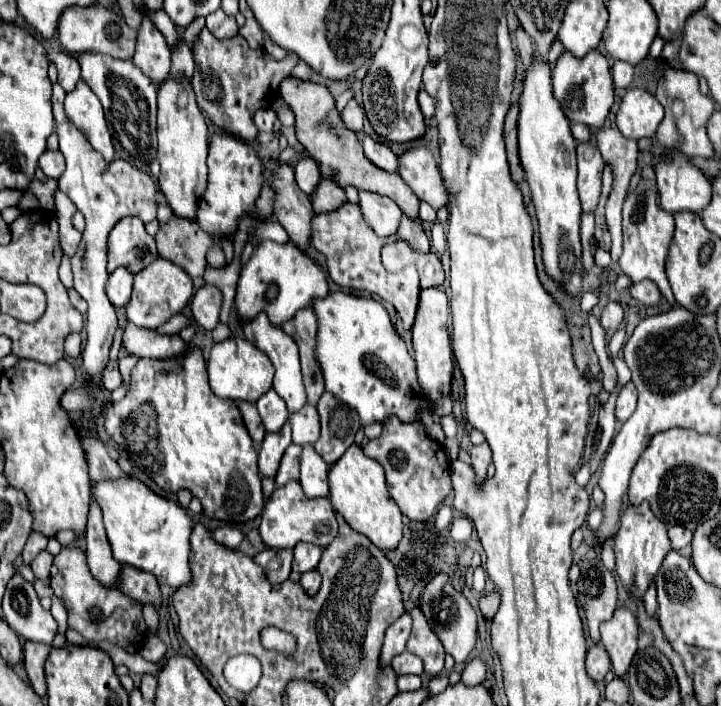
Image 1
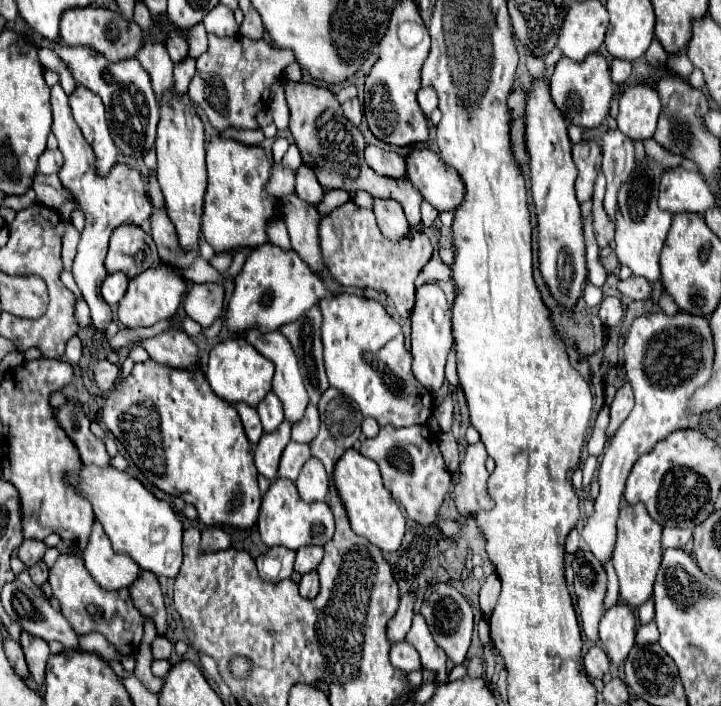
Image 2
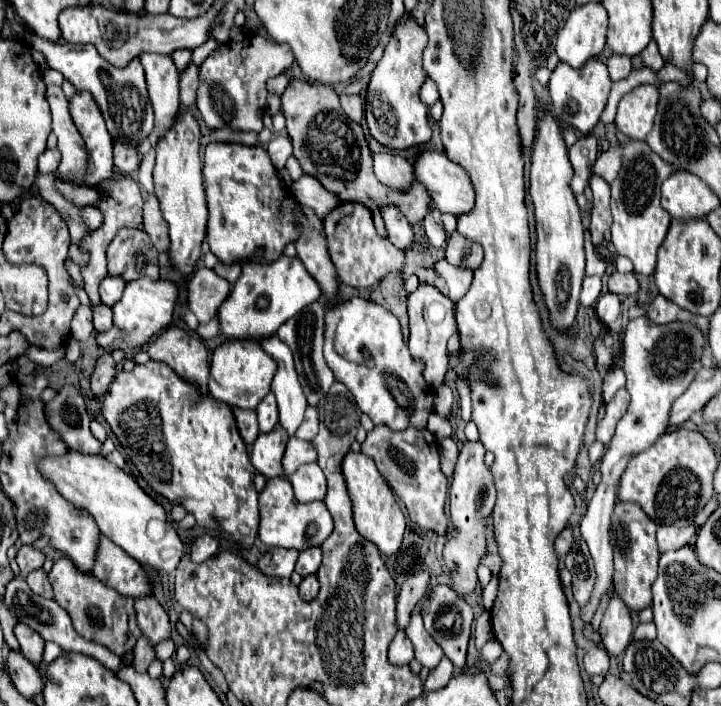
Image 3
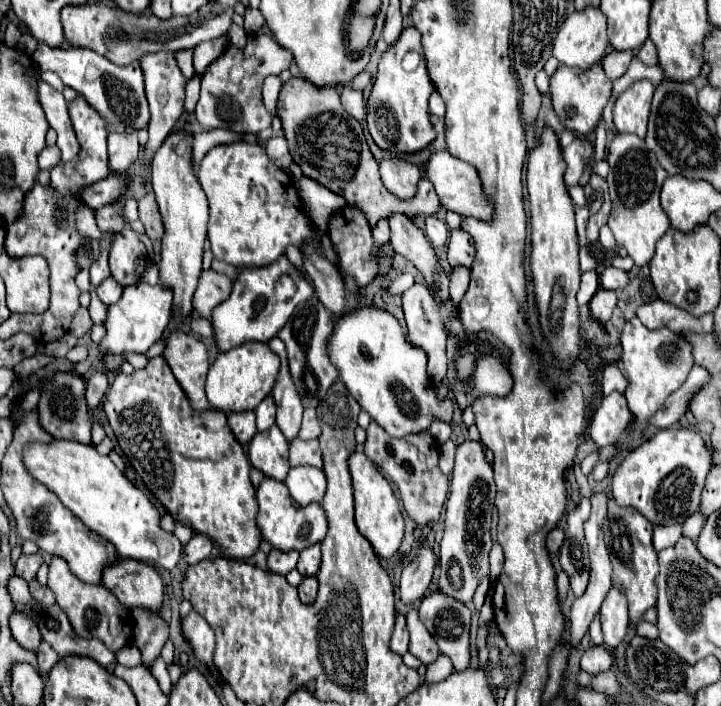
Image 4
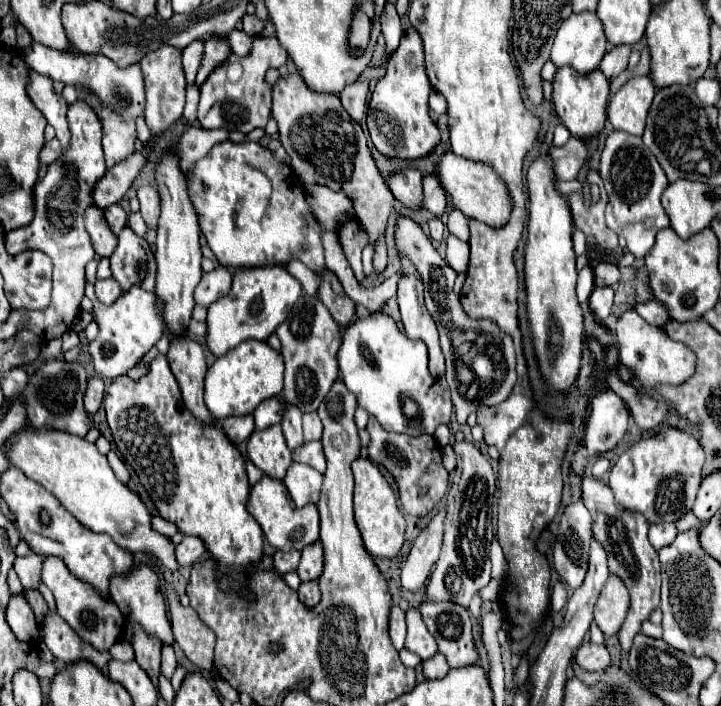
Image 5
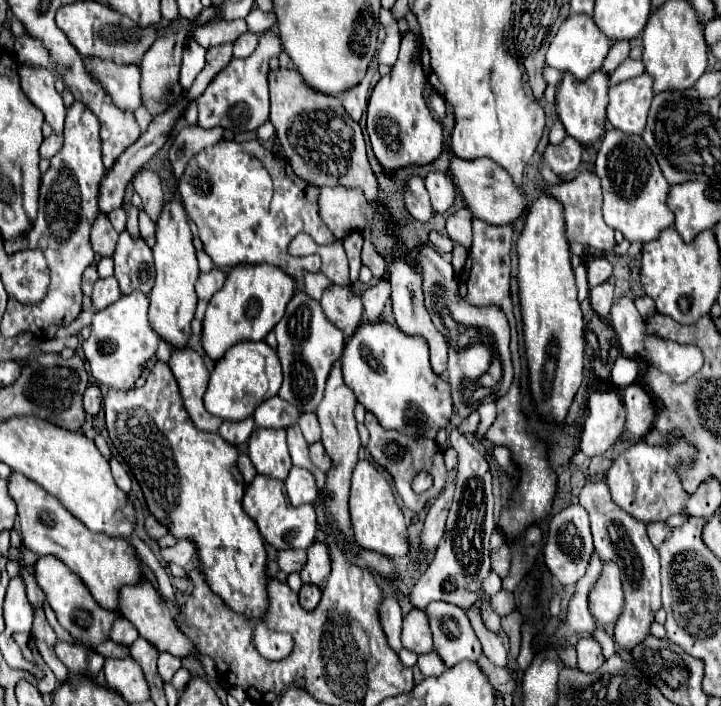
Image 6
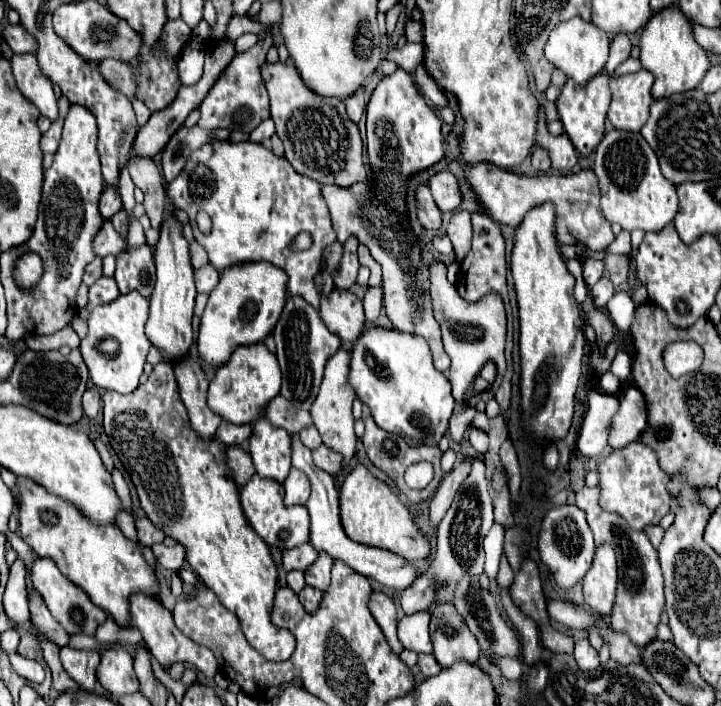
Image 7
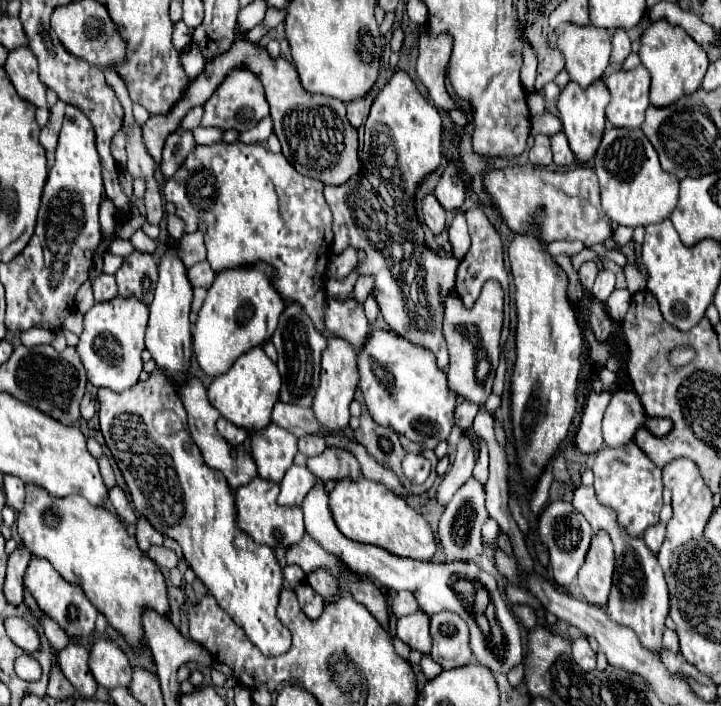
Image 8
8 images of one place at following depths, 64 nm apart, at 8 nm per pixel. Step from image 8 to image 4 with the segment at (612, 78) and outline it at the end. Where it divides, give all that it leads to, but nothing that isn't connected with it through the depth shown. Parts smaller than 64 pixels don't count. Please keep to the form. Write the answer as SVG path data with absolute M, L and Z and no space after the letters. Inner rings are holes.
M638 80L626 88L614 102L614 126L618 132L646 136L654 86L648 80Z

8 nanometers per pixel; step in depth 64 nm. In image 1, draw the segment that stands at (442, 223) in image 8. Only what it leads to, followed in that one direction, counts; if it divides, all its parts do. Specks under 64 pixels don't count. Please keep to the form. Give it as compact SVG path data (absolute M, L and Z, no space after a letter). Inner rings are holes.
M364 136L364 140L362 140L362 144L364 144L364 156L374 164L374 166L378 166L378 168L382 168L382 170L386 170L386 172L398 172L398 156L388 148L388 146L384 146L384 144L380 144L380 142L374 142L372 138L368 138L368 136Z

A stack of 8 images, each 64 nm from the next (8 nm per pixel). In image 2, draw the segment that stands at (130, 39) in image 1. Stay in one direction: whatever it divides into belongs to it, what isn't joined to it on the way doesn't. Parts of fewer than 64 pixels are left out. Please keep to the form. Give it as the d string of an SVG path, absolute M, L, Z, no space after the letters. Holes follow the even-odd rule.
M86 6L86 8L70 8L60 18L60 38L66 46L90 46L106 60L120 62L126 58L132 58L138 48L144 42L144 32L136 22L124 20L118 12L98 8L98 6Z

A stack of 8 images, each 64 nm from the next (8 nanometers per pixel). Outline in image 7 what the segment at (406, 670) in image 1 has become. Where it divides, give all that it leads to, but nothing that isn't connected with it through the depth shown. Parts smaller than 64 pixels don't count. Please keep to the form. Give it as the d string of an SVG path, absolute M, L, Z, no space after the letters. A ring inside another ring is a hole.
M372 590L368 606L370 606L370 612L372 612L374 620L382 628L382 632L384 632L390 648L396 654L400 654L404 650L404 646L402 646L402 642L396 636L396 604L384 592Z

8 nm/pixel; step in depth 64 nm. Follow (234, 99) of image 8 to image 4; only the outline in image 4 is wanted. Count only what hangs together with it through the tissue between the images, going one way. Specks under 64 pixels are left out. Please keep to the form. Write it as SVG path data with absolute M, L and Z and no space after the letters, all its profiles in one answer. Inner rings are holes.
M256 34L248 36L248 44L244 50L228 48L216 62L212 62L202 76L202 88L200 88L200 100L196 104L196 118L204 128L226 128L238 134L256 134L258 130L270 128L272 114L266 110L262 102L262 82L268 74L280 74L286 70L292 62L292 54L282 48L272 36ZM232 64L244 66L244 78L240 84L230 82L228 72Z

